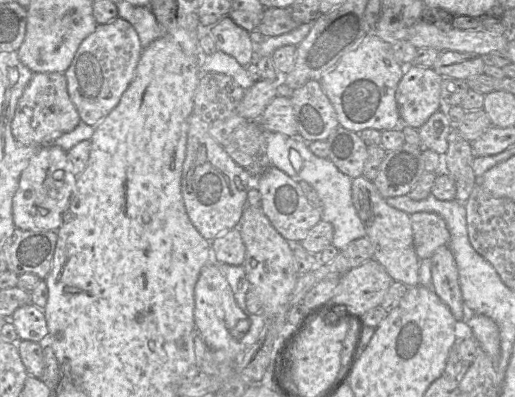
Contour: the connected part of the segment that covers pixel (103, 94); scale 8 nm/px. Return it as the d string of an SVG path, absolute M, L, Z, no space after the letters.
M119 17L97 25L95 31L83 40L64 73L69 97L82 122L95 129L114 109L133 79L142 50L134 27Z

